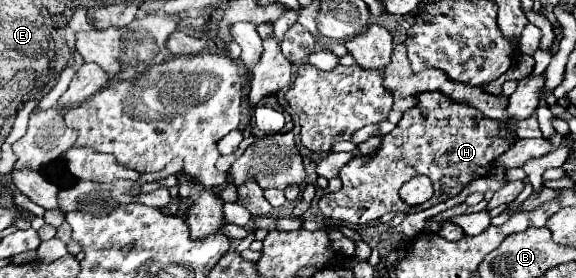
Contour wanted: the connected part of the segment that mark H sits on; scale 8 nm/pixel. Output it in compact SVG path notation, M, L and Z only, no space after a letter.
M424 92L420 104L414 110L404 112L398 126L382 138L382 146L376 154L356 154L354 162L348 162L340 170L342 188L320 198L320 214L364 226L386 212L410 212L398 192L402 184L418 172L430 176L434 184L434 196L420 206L421 210L430 208L460 194L472 180L488 176L492 162L512 144L514 142L502 142L502 138L498 138L498 120L478 114L472 106L450 102L442 94Z

